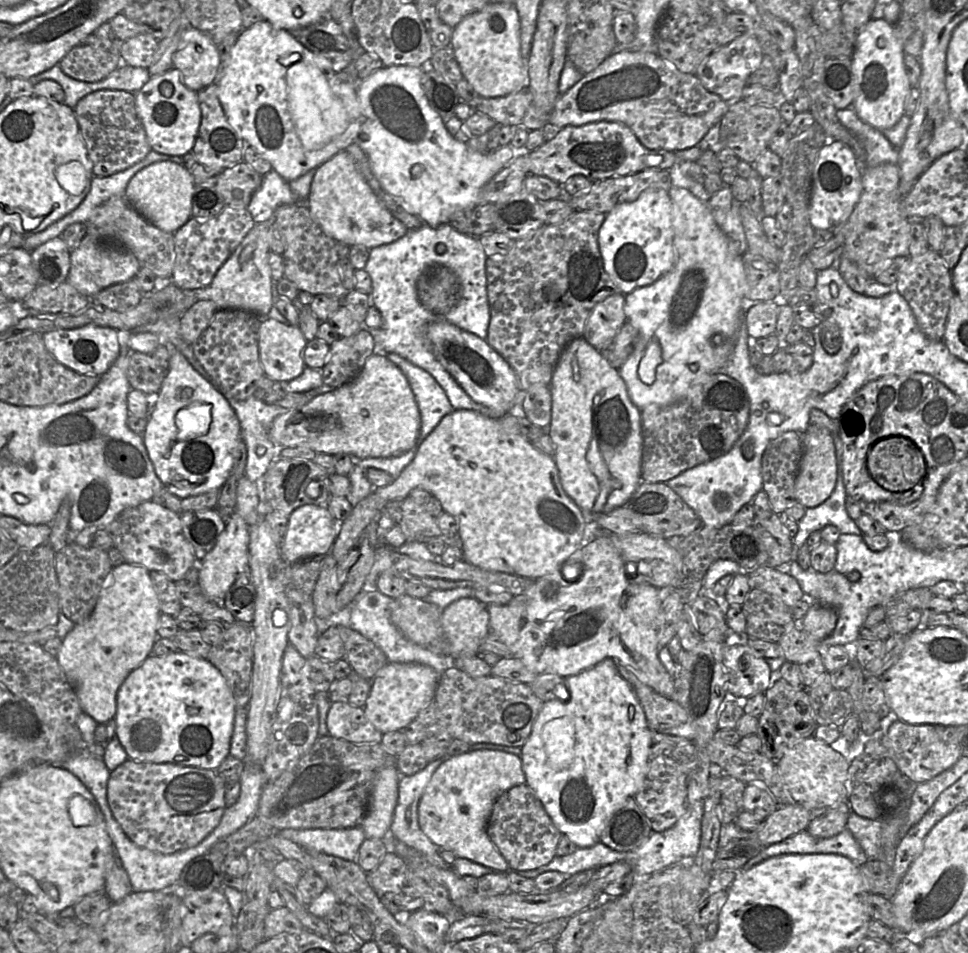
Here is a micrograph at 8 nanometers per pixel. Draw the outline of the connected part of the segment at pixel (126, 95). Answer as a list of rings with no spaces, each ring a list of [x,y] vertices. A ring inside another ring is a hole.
[[[98,90],[85,96],[74,108],[95,176],[108,177],[124,171],[142,161],[152,150],[137,114],[135,94],[124,90]]]

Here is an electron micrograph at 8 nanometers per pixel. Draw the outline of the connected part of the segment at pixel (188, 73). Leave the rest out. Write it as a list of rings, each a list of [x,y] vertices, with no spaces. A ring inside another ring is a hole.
[[[190,26],[173,56],[173,67],[181,72],[187,88],[199,92],[216,83],[220,71],[217,45],[208,35]]]

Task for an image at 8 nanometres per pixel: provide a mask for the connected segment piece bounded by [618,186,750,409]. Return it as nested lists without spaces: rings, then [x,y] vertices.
[[[672,186],[668,194],[673,203],[674,211],[674,248],[676,251],[676,260],[672,270],[663,275],[654,283],[644,286],[625,295],[624,312],[629,322],[639,332],[639,340],[630,356],[618,369],[619,375],[626,384],[628,395],[635,406],[639,409],[649,404],[669,405],[685,398],[689,390],[695,386],[703,385],[709,375],[721,371],[730,359],[734,339],[739,329],[740,322],[745,316],[750,303],[745,299],[746,276],[742,255],[735,251],[735,245],[719,228],[707,203],[699,200],[688,189]]]

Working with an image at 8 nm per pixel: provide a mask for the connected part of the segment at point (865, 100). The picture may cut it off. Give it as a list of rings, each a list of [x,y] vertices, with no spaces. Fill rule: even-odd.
[[[884,18],[870,19],[857,33],[852,54],[855,99],[852,105],[858,117],[879,130],[892,128],[904,115],[904,103],[911,91],[904,67],[905,52],[895,26]]]

